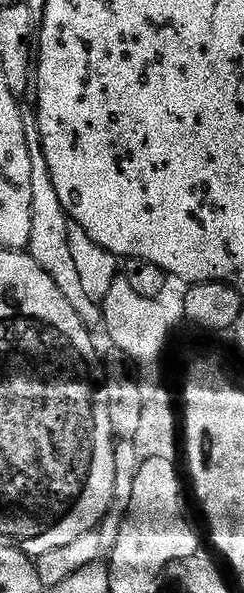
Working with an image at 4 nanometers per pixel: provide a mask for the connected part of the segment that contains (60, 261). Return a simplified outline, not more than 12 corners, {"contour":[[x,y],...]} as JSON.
{"contour":[[21,108],[34,215],[27,252],[89,330],[101,306],[82,287],[35,108]]}

